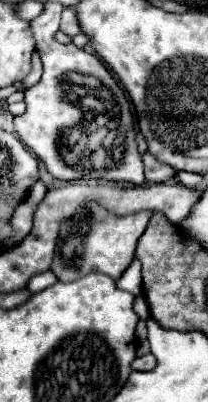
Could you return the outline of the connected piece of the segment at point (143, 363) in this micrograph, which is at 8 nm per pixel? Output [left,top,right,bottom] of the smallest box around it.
[131,353,155,371]

